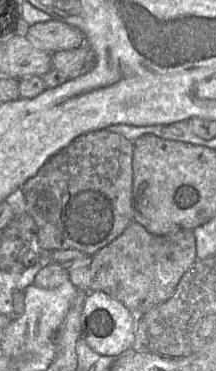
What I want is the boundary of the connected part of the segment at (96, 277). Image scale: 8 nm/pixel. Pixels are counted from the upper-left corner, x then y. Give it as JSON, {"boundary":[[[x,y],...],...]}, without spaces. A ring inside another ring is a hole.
{"boundary":[[[133,221],[120,236],[90,257],[89,291],[102,291],[131,312],[143,315],[172,297],[182,276],[196,260],[192,230],[154,235]]]}

